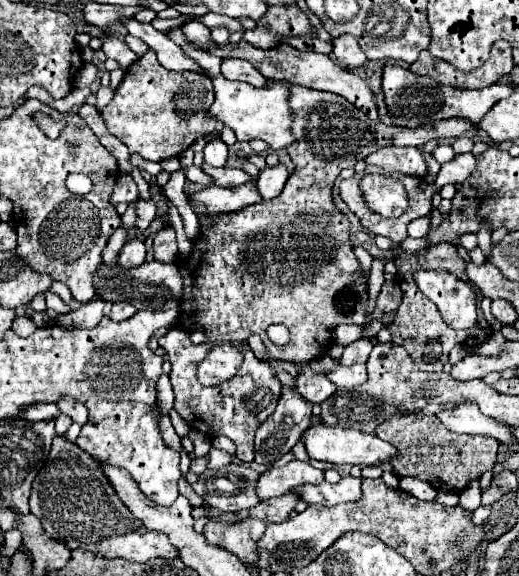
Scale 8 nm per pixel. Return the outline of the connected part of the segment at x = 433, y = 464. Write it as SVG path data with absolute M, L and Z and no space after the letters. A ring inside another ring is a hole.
M401 414L391 416L389 420L383 420L375 434L381 440L391 442L397 446L399 454L395 460L391 460L393 470L403 476L415 476L419 480L429 482L433 488L441 492L455 492L459 494L469 486L471 480L481 478L481 474L495 468L497 462L497 448L499 442L489 436L469 436L469 434L455 434L449 432L441 420L437 420L435 414Z

